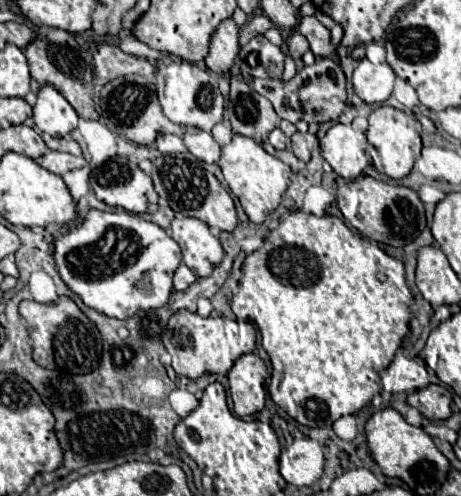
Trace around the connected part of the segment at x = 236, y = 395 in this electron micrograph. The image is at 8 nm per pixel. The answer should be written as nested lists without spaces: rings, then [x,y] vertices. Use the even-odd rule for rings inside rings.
[[[257,354],[241,356],[231,368],[227,378],[229,378],[233,410],[237,416],[245,418],[265,408],[267,366]]]

